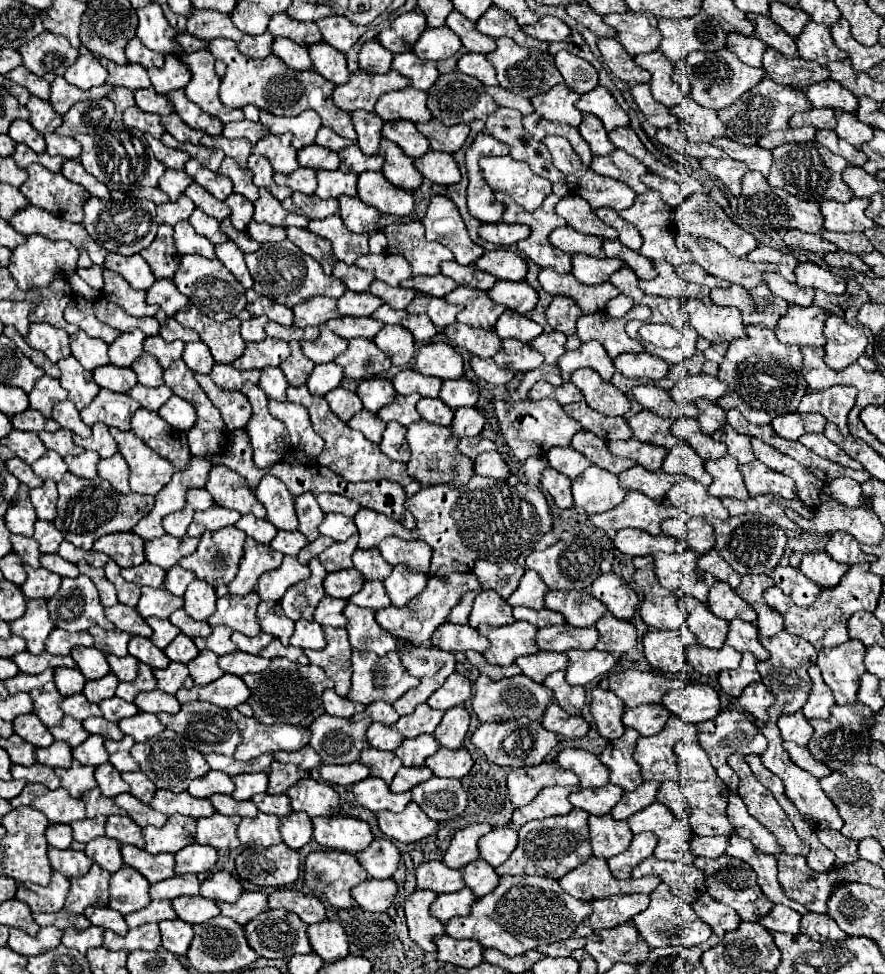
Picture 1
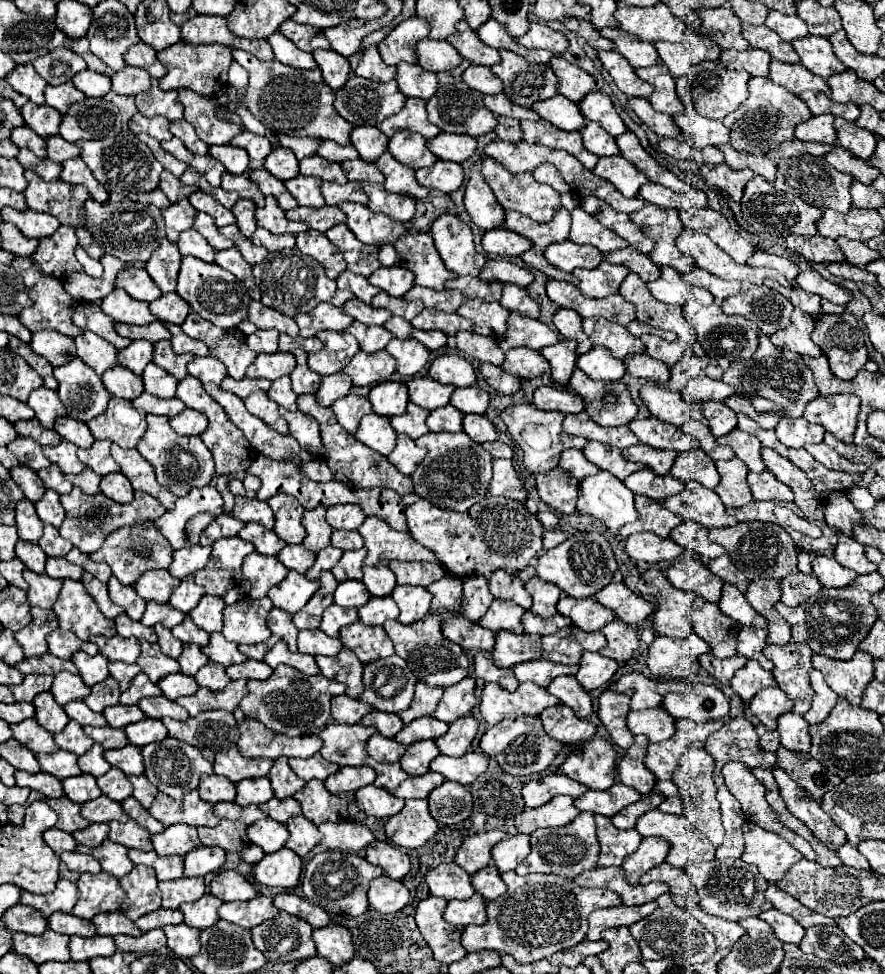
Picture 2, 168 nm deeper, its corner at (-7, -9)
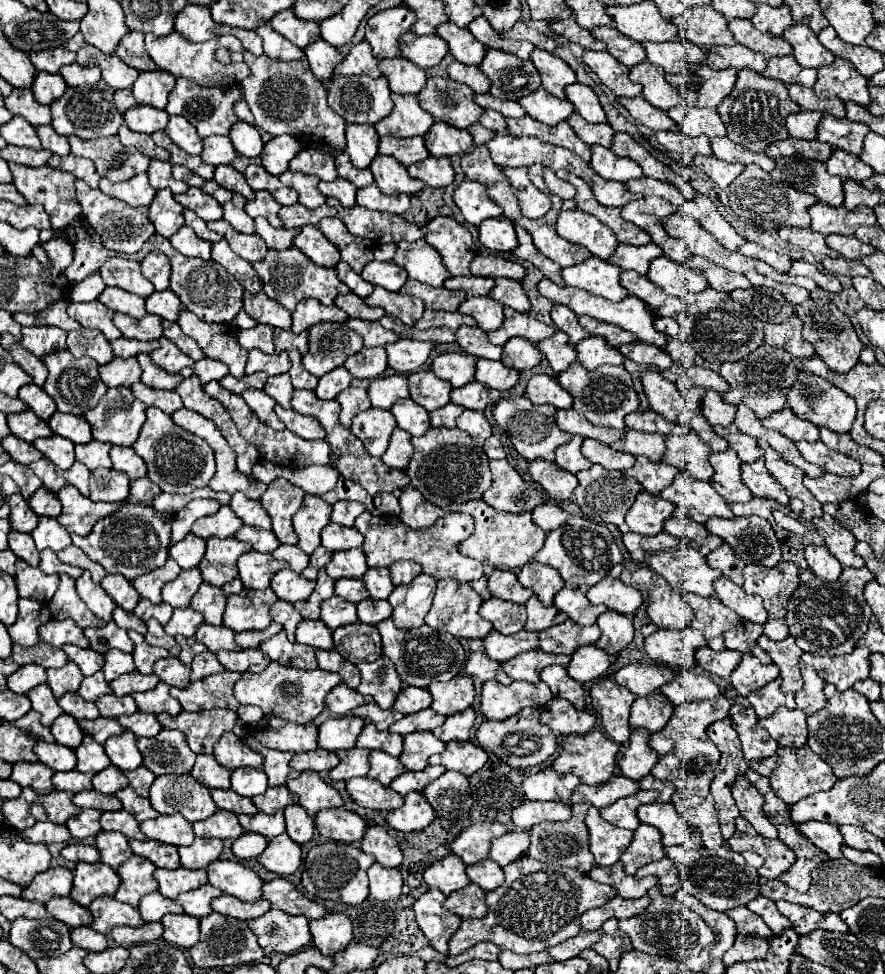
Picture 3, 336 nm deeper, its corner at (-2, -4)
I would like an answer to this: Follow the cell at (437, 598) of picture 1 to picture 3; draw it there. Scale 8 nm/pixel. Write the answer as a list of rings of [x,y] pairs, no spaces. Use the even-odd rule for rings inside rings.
[[[391,618],[379,622],[377,628],[383,640],[383,654],[395,662],[397,674],[403,678],[407,686],[425,688],[431,682],[447,682],[455,678],[465,664],[465,650],[459,644],[459,640],[451,634],[435,632],[429,626],[399,630]]]

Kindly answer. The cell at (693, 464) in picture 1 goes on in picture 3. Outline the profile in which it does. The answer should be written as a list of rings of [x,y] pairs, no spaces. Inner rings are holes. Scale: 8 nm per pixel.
[[[693,430],[683,436],[667,436],[667,450],[663,462],[675,466],[677,470],[687,470],[691,476],[709,482],[713,478],[711,464],[707,462],[711,448],[703,444]]]

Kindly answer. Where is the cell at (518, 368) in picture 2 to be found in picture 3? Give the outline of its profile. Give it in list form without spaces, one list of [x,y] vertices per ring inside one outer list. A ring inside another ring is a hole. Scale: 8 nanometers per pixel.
[[[519,336],[507,340],[507,344],[503,346],[503,354],[501,354],[503,366],[519,370],[519,372],[535,368],[541,362],[541,358],[543,358],[543,354],[539,354],[537,346]]]

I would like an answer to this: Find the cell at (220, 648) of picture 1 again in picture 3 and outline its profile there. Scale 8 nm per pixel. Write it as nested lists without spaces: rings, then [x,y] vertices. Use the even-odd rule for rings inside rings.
[[[201,624],[195,632],[195,640],[205,644],[209,652],[217,654],[219,650],[237,650],[239,646],[233,640],[235,632],[227,630],[225,626],[211,626],[211,624]]]

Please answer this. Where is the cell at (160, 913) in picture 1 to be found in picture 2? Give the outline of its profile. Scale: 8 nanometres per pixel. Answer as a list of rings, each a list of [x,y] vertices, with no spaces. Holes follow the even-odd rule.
[[[156,909],[156,911],[140,917],[136,921],[136,925],[140,927],[142,933],[146,933],[150,929],[166,927],[166,925],[178,925],[182,921],[184,921],[184,917],[182,917],[182,911],[180,909]]]

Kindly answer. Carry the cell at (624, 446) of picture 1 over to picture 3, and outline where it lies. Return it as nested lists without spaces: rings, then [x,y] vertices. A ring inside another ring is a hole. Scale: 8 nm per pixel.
[[[627,430],[619,442],[611,444],[611,448],[633,454],[633,456],[645,456],[651,462],[659,462],[665,454],[665,438],[659,434]]]

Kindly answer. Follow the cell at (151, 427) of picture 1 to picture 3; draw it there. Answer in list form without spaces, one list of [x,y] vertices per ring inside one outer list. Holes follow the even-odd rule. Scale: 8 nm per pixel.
[[[147,408],[147,420],[137,442],[133,444],[133,450],[145,460],[151,482],[155,482],[163,492],[191,494],[195,488],[207,486],[215,474],[215,456],[211,446],[207,446],[207,442],[203,442],[199,436],[173,424],[171,416],[159,408]]]

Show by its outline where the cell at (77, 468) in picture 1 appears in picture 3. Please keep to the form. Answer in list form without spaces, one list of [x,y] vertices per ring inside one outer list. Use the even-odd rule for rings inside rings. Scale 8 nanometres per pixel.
[[[75,462],[69,470],[61,472],[61,476],[69,484],[73,484],[83,496],[89,496],[89,474],[91,474],[91,470],[87,470],[87,466],[83,466],[81,462]]]

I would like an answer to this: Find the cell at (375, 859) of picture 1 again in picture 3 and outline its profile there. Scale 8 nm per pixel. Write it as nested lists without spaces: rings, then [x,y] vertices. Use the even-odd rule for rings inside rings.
[[[371,826],[365,832],[365,836],[361,840],[361,848],[363,848],[363,852],[375,856],[375,860],[381,866],[399,868],[403,862],[403,854],[401,854],[397,840],[393,836],[389,836],[387,830],[381,826]]]

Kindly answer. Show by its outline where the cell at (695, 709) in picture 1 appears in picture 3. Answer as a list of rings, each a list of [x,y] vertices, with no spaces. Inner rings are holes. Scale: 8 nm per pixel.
[[[683,672],[673,682],[665,684],[661,688],[661,694],[667,696],[675,706],[685,704],[685,702],[695,702],[695,700],[711,700],[711,698],[721,696],[719,686],[709,676],[695,674],[695,672]]]

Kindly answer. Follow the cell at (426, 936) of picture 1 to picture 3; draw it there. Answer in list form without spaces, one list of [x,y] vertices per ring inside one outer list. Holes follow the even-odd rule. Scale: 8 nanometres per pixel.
[[[429,888],[421,898],[415,900],[413,910],[415,910],[417,924],[421,932],[429,938],[431,946],[439,954],[449,956],[449,940],[457,932],[461,918],[443,908],[445,898],[447,896],[437,888]]]

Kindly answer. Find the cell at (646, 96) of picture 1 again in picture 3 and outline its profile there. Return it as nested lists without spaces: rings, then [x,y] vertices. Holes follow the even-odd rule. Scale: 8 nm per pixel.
[[[619,98],[619,102],[629,110],[633,120],[639,124],[659,132],[659,130],[673,130],[675,122],[667,118],[667,114],[655,106],[651,106],[645,98]]]

